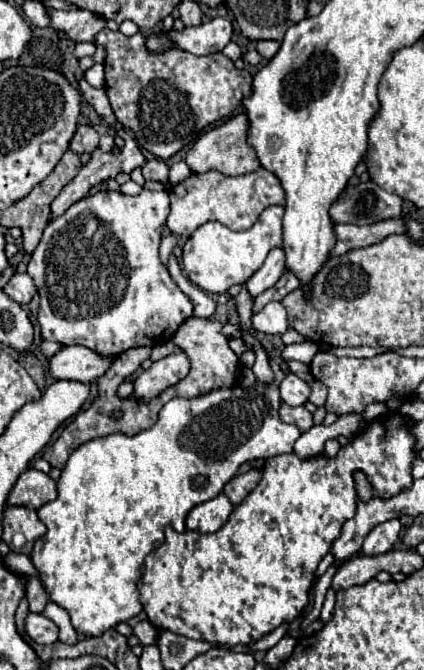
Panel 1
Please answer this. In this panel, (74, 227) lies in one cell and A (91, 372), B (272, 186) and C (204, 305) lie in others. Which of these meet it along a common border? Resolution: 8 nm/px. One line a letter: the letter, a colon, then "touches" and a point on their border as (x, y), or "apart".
A: touches (91, 349)
B: touches (169, 209)
C: touches (180, 289)

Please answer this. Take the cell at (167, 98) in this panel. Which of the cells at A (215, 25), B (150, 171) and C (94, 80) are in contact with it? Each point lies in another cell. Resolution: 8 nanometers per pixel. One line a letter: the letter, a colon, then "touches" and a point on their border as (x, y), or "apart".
A: touches (194, 53)
B: touches (159, 158)
C: touches (104, 75)

